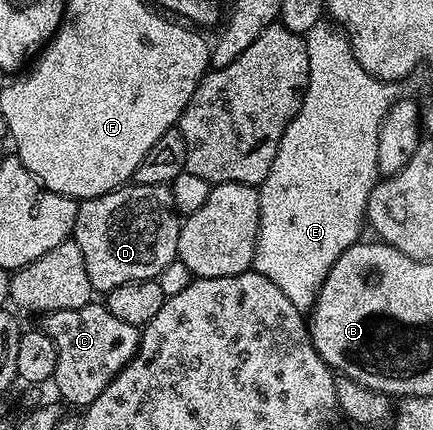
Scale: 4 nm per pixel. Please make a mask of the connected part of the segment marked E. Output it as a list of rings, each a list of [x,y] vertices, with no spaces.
[[[320,23],[314,25],[305,35],[305,40],[307,42],[307,54],[309,55],[309,83],[307,84],[307,90],[297,115],[289,123],[289,127],[285,127],[285,135],[281,135],[279,150],[273,159],[273,167],[269,171],[269,175],[265,178],[262,185],[258,186],[259,234],[255,244],[253,269],[254,272],[265,275],[265,279],[269,279],[269,283],[281,287],[281,292],[289,298],[289,303],[293,303],[293,307],[297,307],[301,311],[310,311],[315,306],[319,289],[325,283],[325,275],[329,275],[333,263],[337,263],[339,256],[350,245],[354,245],[360,240],[359,228],[364,228],[365,225],[367,200],[371,194],[371,188],[374,187],[376,181],[380,180],[381,177],[379,164],[377,163],[377,139],[383,126],[383,120],[387,118],[388,111],[391,110],[392,105],[397,100],[397,94],[395,94],[396,86],[394,84],[381,81],[379,78],[369,75],[369,71],[365,71],[365,67],[361,67],[361,63],[357,63],[357,59],[351,50],[351,45],[347,41],[346,33],[334,24]]]

